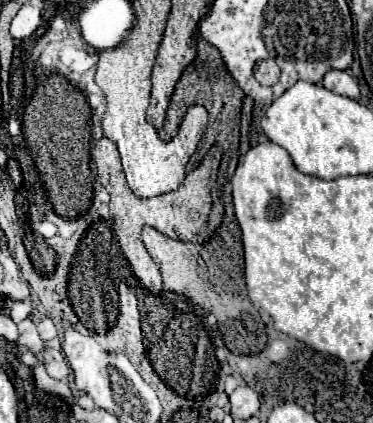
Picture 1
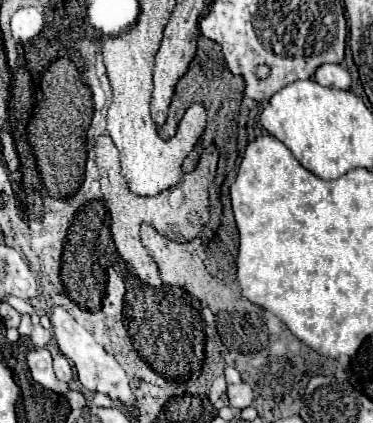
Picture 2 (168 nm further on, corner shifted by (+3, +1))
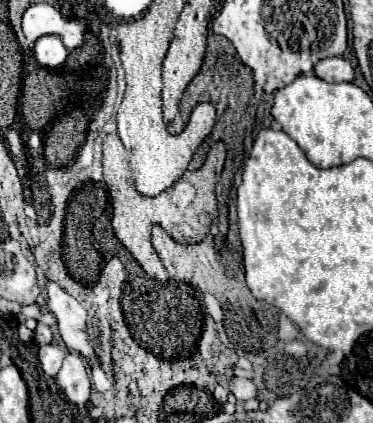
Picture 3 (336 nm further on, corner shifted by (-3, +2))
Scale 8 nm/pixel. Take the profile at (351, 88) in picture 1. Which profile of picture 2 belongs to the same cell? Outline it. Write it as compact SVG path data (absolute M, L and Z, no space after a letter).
M321 65L315 71L315 81L323 87L335 89L351 89L351 75L343 65Z

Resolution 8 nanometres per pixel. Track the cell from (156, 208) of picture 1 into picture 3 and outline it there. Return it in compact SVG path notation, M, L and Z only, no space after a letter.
M107 134L103 138L103 180L111 194L111 206L113 206L113 232L121 240L121 244L135 256L135 260L141 264L141 268L155 280L167 282L169 274L165 266L161 264L159 256L155 254L155 248L151 243L151 229L155 224L161 224L163 230L179 244L197 244L201 242L207 232L211 230L211 224L217 218L217 198L215 194L216 182L222 173L226 159L226 149L222 142L213 144L207 154L205 164L195 172L185 172L171 188L163 191L155 197L143 196L135 190L129 170L129 154L125 146L121 144L119 136Z

